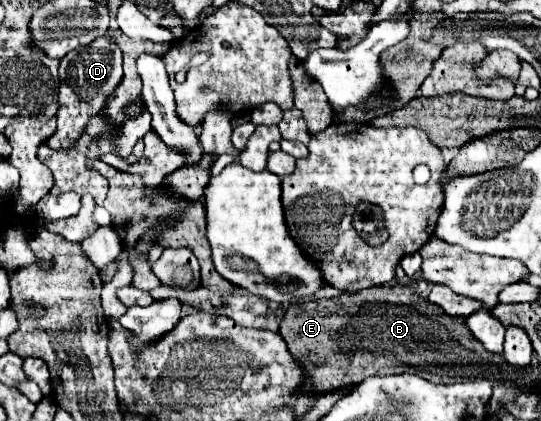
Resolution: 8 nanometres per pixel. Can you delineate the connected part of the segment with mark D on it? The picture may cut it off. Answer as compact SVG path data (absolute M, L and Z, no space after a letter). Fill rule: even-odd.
M104 36L94 40L88 46L80 46L78 50L68 52L60 60L60 90L58 90L58 130L52 138L48 138L48 146L68 148L74 144L74 140L80 136L84 124L100 114L106 108L106 102L110 94L116 90L116 86L122 82L122 50L118 44L114 44L112 38Z

